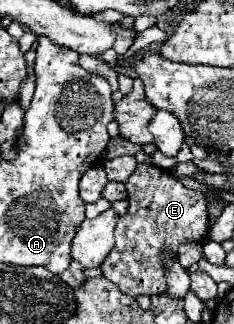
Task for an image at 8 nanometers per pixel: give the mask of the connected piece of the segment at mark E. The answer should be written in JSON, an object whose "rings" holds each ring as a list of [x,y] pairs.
{"rings":[[[138,164],[136,172],[124,182],[128,192],[128,212],[120,216],[116,224],[116,246],[102,262],[104,276],[114,282],[120,292],[130,296],[154,296],[166,292],[166,280],[164,280],[164,266],[162,266],[162,252],[164,248],[170,248],[170,252],[176,252],[182,242],[202,242],[208,232],[208,202],[202,192],[190,190],[182,186],[168,170],[162,170],[154,164]]]}

